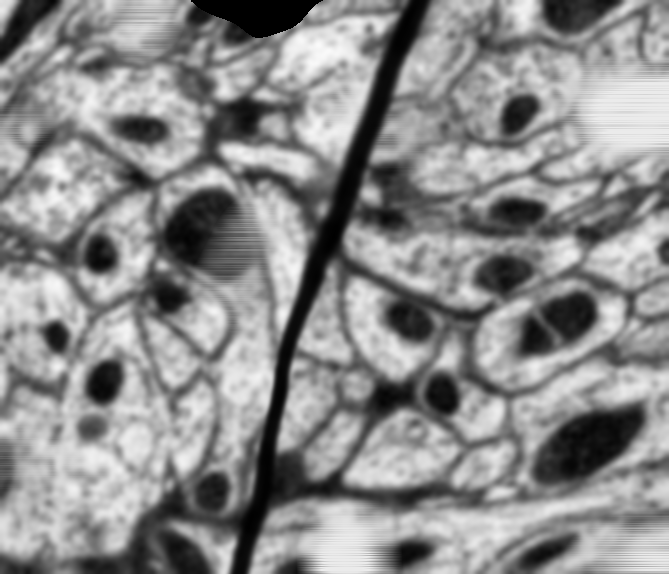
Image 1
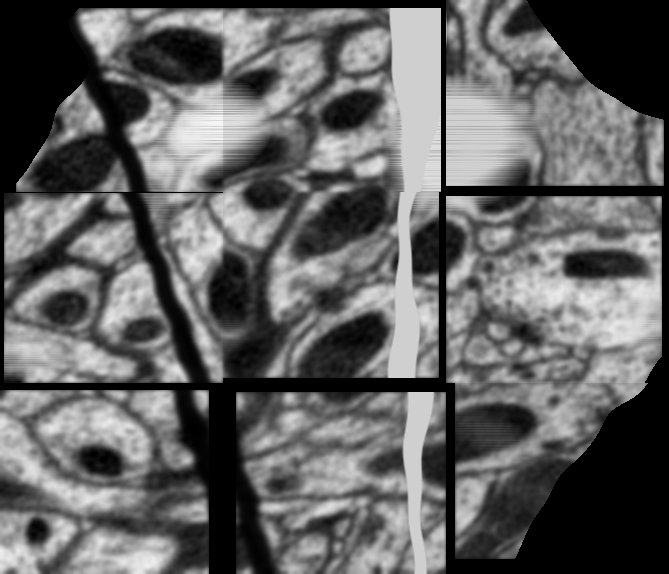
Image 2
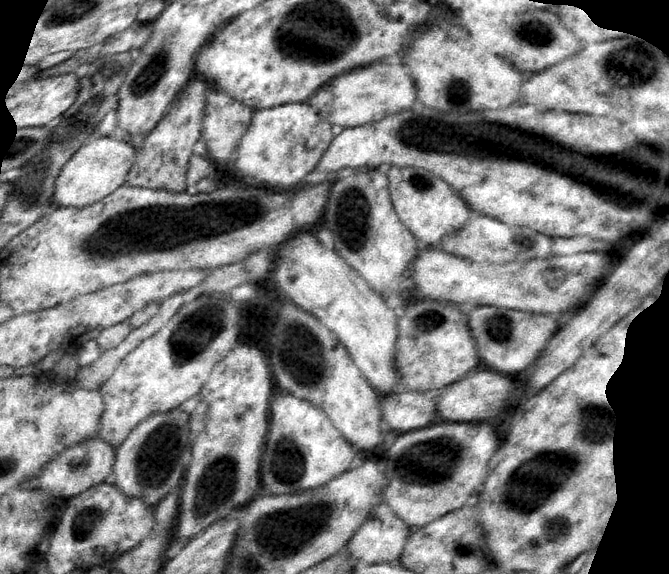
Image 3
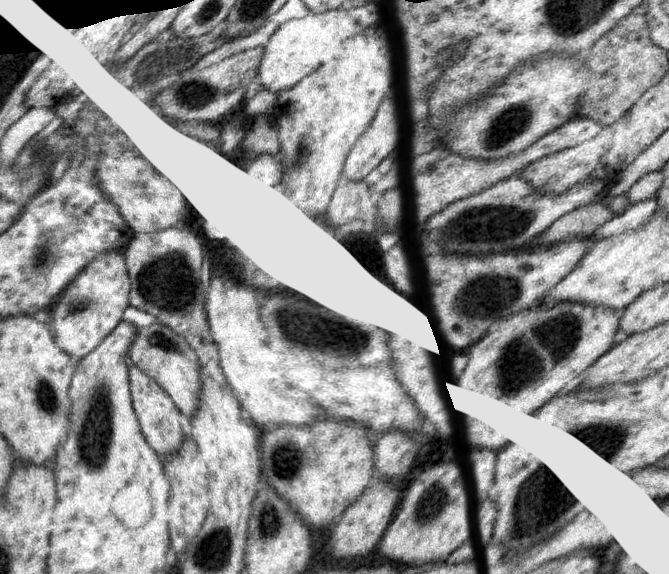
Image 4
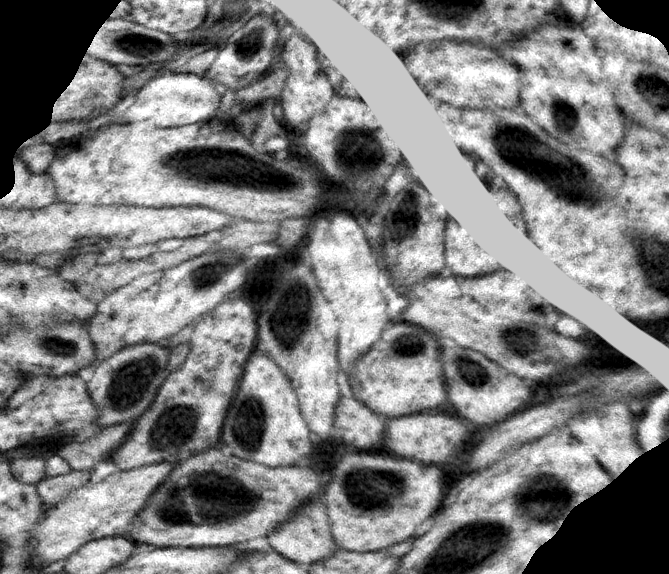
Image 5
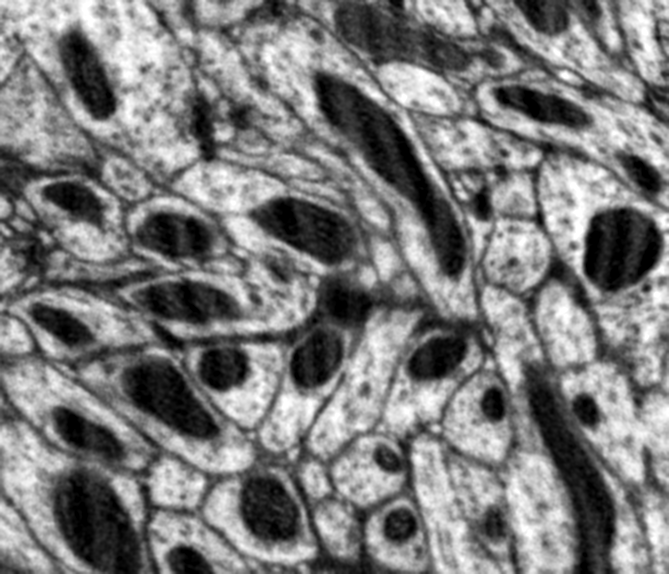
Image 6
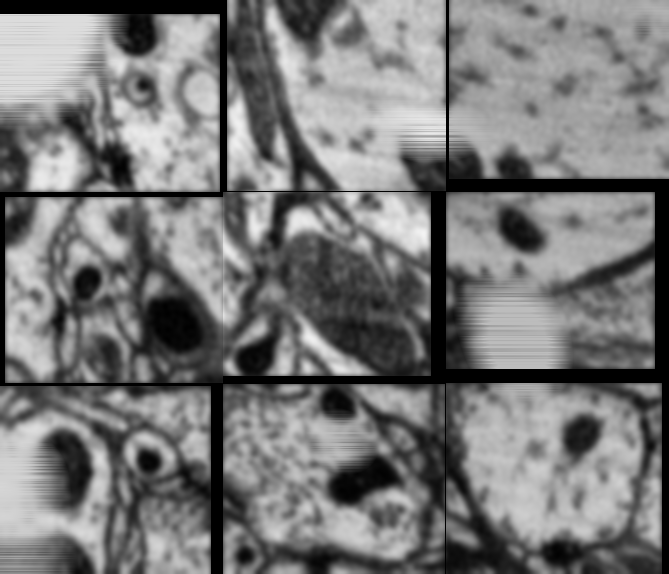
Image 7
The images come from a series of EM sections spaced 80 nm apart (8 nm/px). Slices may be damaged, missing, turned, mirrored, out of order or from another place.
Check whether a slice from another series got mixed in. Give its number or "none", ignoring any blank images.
7

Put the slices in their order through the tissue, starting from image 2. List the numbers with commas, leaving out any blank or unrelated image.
2, 6, 3, 5, 4, 1

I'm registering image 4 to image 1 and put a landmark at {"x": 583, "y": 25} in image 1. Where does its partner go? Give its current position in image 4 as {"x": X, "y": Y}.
{"x": 593, "y": 15}

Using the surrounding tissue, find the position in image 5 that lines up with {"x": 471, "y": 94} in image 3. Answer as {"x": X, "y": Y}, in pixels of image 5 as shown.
{"x": 579, "y": 135}

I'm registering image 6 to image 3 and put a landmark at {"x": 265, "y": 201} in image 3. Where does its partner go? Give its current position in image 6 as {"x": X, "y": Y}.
{"x": 458, "y": 252}

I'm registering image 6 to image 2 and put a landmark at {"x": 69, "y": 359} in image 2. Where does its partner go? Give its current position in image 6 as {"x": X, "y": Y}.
{"x": 439, "y": 496}

